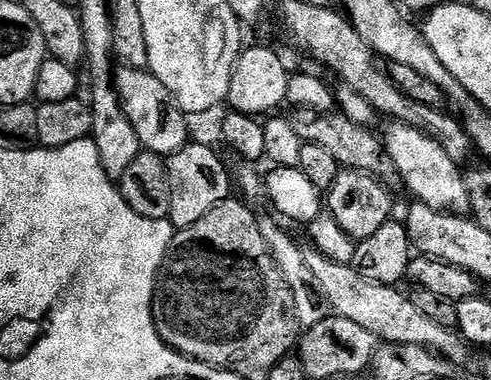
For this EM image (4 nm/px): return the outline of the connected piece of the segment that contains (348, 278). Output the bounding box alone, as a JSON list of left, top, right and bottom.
[304,247,468,363]

